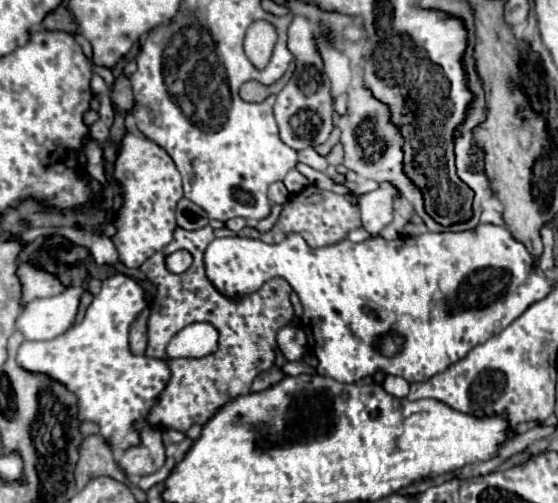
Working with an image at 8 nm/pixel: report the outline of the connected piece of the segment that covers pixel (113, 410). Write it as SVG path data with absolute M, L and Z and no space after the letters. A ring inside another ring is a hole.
M123 274L109 276L79 324L47 342L25 340L17 354L21 368L49 376L77 396L77 418L95 422L111 448L127 450L141 442L139 434L147 426L147 414L171 376L165 360L135 356L129 350L129 326L145 306L145 292L133 278Z

